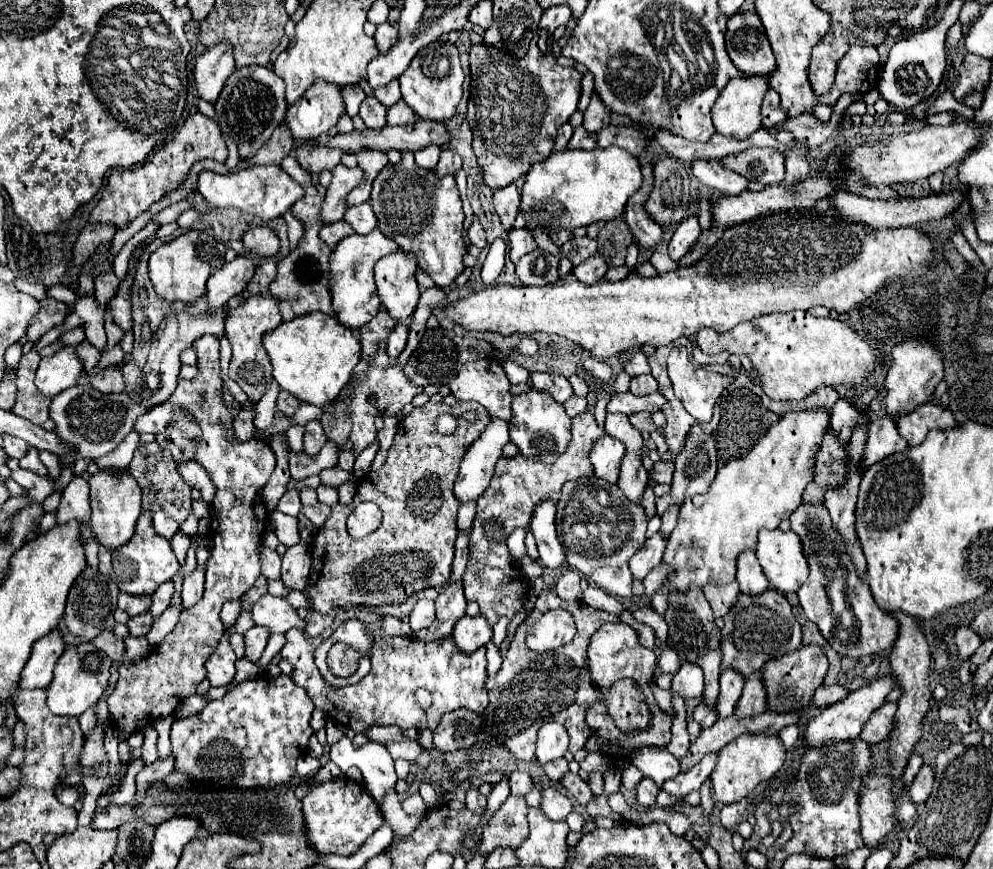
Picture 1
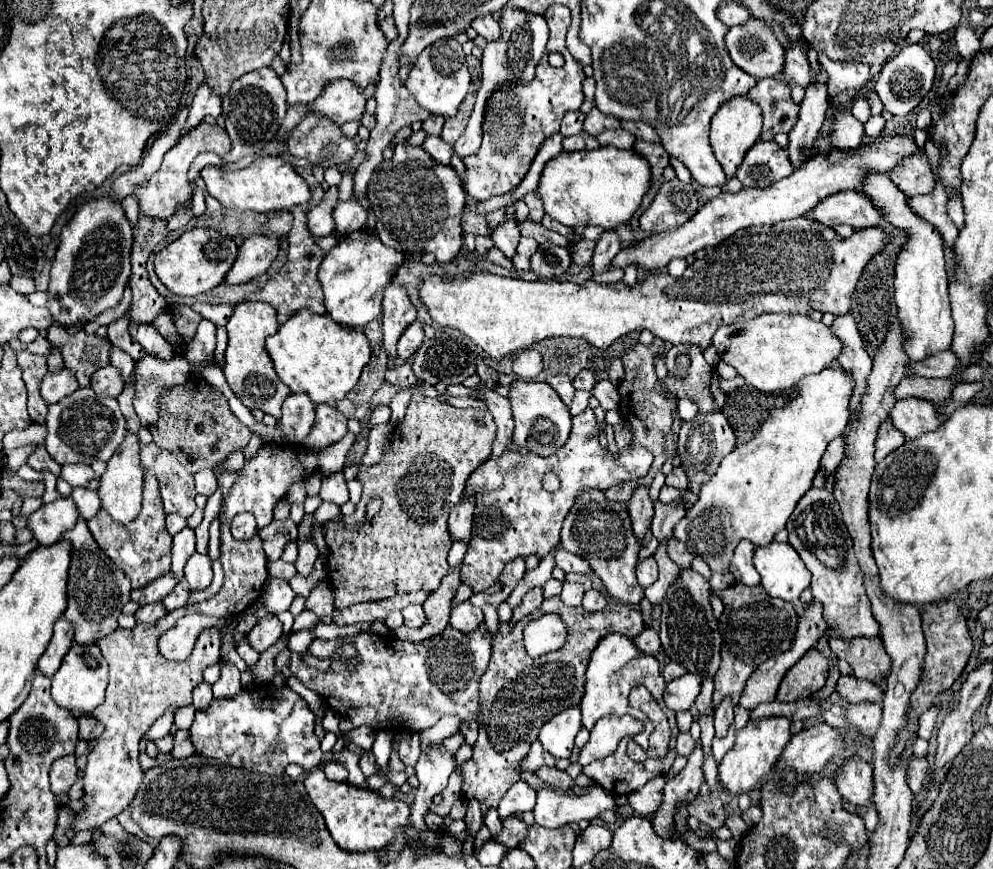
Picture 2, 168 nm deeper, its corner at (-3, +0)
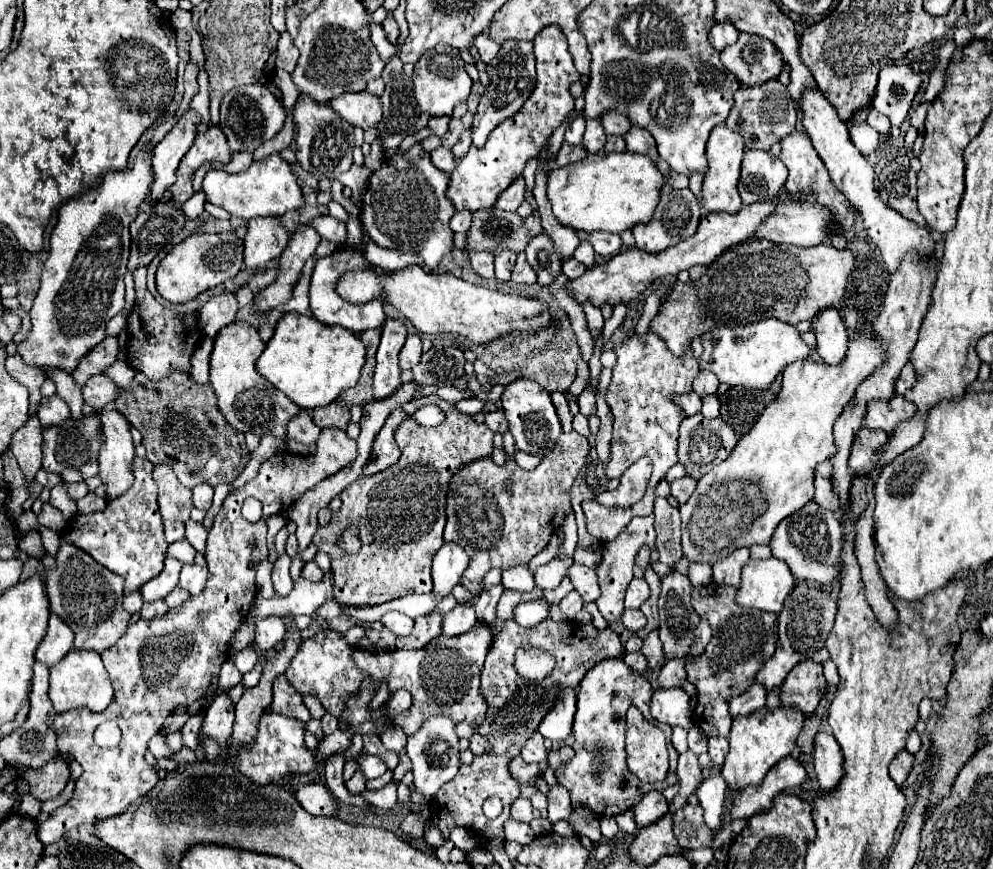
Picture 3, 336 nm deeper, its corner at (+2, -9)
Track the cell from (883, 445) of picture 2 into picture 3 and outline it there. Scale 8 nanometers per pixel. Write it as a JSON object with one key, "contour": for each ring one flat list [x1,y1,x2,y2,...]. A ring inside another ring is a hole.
{"contour":[[860,428,854,440,848,467,852,472,858,472,874,466,874,452,888,442,888,434,884,430]]}

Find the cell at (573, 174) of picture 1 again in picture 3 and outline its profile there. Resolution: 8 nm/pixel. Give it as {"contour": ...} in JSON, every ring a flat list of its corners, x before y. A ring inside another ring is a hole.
{"contour":[[598,152,588,154,584,160,568,164,564,168,552,168,548,176,548,200,552,204,556,220,560,220,562,224,568,224,576,230,584,230,588,234,596,230,620,234,636,224,650,222,650,216,654,214,654,208,660,200,662,184,664,176,648,156,632,152]]}

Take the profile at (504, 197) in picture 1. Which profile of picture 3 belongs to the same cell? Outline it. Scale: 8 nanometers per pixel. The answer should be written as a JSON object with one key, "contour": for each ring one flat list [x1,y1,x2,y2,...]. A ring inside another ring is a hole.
{"contour":[[504,250,494,262,496,262,496,278,502,282,508,282,516,262,516,254,510,254,510,250]]}

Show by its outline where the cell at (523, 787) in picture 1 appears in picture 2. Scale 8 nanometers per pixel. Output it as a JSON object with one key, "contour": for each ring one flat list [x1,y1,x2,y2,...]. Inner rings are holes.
{"contour":[[517,781,511,785,507,795,501,799,497,811,499,811,499,817,505,819,511,813,533,811,533,807,535,807,535,791,525,781]]}

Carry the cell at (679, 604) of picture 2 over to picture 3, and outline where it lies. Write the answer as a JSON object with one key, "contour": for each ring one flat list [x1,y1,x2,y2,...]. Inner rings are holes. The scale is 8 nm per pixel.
{"contour":[[672,570,668,576,660,580,660,598,658,598,658,610,660,610,660,640,664,644,666,660,670,658,690,658,690,646,692,640,692,628,700,622,698,614,694,614,694,608,690,606,690,582,684,574]]}

